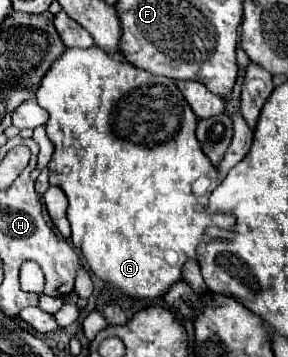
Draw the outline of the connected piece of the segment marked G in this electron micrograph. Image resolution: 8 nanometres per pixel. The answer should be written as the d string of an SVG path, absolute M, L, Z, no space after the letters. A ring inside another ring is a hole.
M89 47L89 49L67 49L55 63L53 69L45 75L45 81L41 81L41 87L35 93L37 103L49 113L47 121L47 137L55 145L53 159L49 161L49 183L53 186L61 187L69 199L69 209L67 209L67 219L71 223L73 231L73 245L83 251L83 257L89 265L89 269L105 283L113 285L113 289L121 291L123 295L131 299L159 299L163 297L173 283L183 279L183 265L193 259L197 261L197 247L203 241L205 229L209 227L219 227L223 231L233 231L235 219L231 215L221 215L221 213L209 213L207 211L207 199L209 191L213 191L219 181L217 181L217 169L211 165L211 161L205 157L205 153L199 147L199 141L195 137L195 125L197 125L197 115L169 77L157 77L149 75L147 71L133 67L131 63L123 63L117 57L111 57L99 47ZM199 177L209 177L209 189L207 193L195 195L193 193L193 183Z

